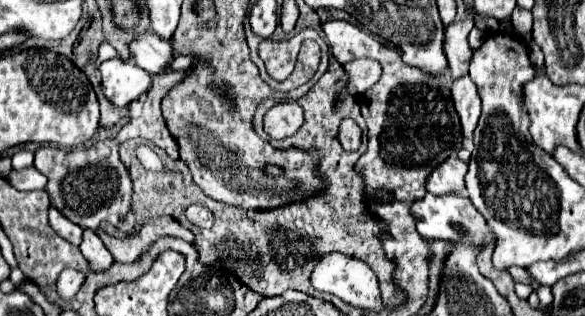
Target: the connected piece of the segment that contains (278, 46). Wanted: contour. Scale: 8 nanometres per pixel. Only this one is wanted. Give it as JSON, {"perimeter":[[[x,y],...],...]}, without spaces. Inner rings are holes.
{"perimeter":[[[306,28],[304,31],[300,31],[298,34],[290,37],[289,40],[272,41],[263,40],[259,45],[259,56],[262,57],[262,61],[266,63],[266,71],[272,79],[276,81],[284,81],[286,77],[290,77],[290,73],[294,71],[294,65],[296,65],[296,55],[300,51],[300,46],[305,39],[313,39],[320,45],[322,49],[322,61],[320,61],[320,67],[316,71],[316,75],[304,85],[304,93],[322,77],[322,73],[326,72],[326,41],[323,35],[313,29]]]}

